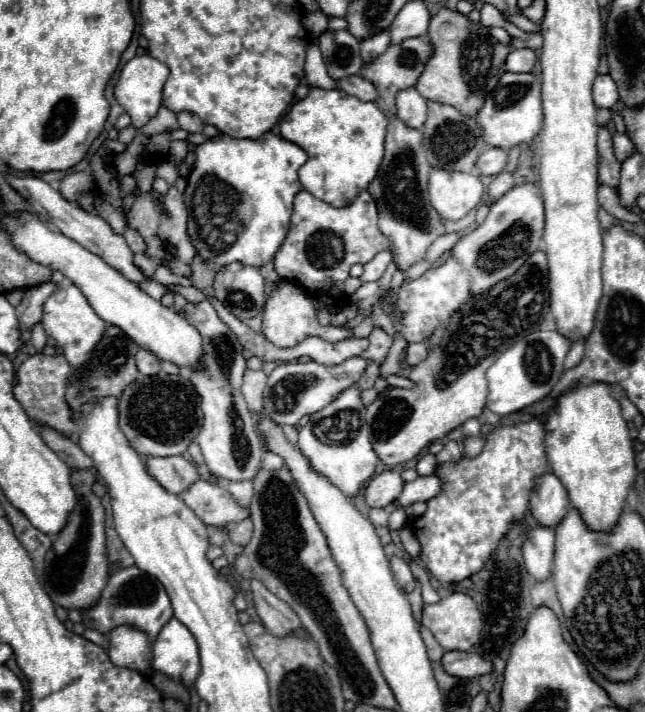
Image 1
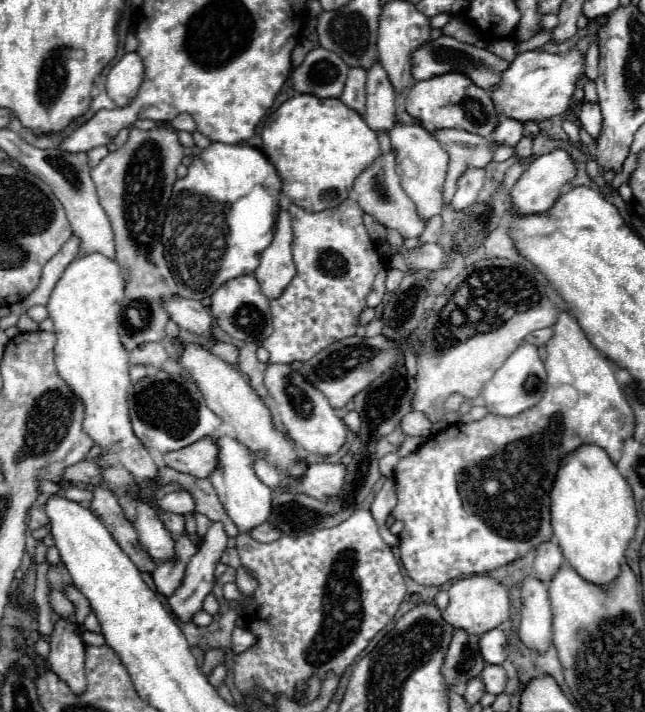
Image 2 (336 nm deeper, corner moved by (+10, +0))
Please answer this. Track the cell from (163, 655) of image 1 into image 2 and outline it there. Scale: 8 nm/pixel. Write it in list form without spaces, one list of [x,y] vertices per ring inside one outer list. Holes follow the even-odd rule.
[[[212,522],[198,552],[192,556],[182,586],[168,598],[172,612],[180,620],[192,620],[192,614],[202,610],[202,600],[212,590],[214,566],[228,546],[228,534],[222,522]]]

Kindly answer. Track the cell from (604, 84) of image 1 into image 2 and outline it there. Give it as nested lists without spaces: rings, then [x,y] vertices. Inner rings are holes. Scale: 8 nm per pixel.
[[[584,102],[584,104],[580,106],[578,120],[580,120],[582,128],[584,128],[594,140],[598,140],[600,130],[602,130],[602,114],[600,114],[600,110],[598,110],[598,104],[588,104],[588,102]]]

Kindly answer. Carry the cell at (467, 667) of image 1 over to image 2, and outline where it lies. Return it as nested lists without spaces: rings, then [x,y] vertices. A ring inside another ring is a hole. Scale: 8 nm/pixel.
[[[494,628],[486,634],[482,634],[480,650],[482,650],[482,658],[488,664],[502,664],[508,658],[508,644],[506,644],[504,630]]]

